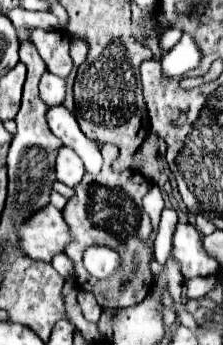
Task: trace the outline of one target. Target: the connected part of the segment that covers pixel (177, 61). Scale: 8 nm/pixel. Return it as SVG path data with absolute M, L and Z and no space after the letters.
M185 32L181 40L169 52L163 54L161 64L163 64L163 74L167 78L183 76L189 70L197 68L201 64L201 52L197 42L193 42L193 36Z

